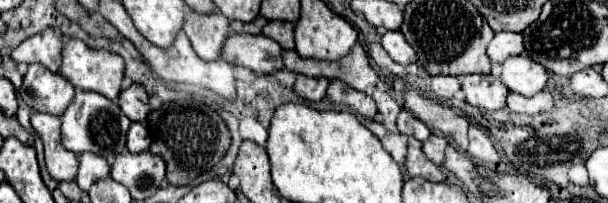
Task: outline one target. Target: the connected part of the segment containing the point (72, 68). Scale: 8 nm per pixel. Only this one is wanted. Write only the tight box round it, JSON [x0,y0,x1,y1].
[60,39,124,99]

